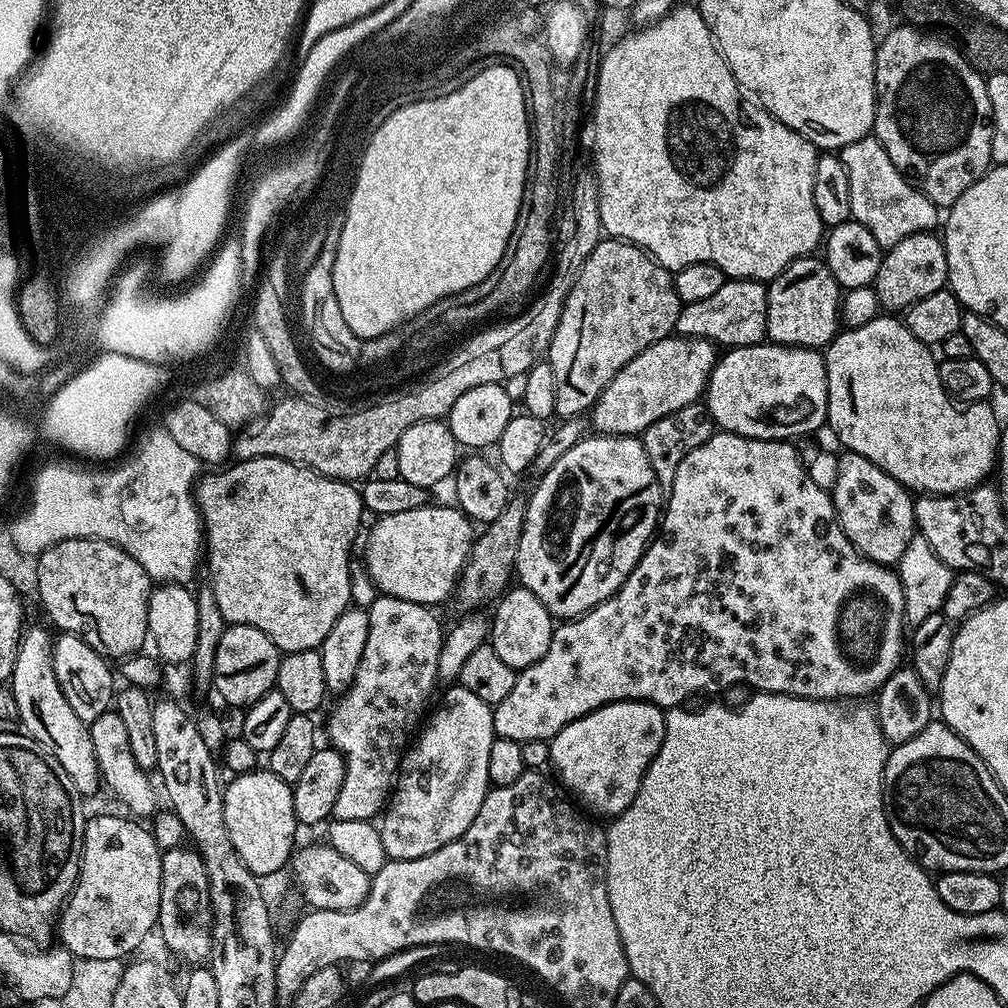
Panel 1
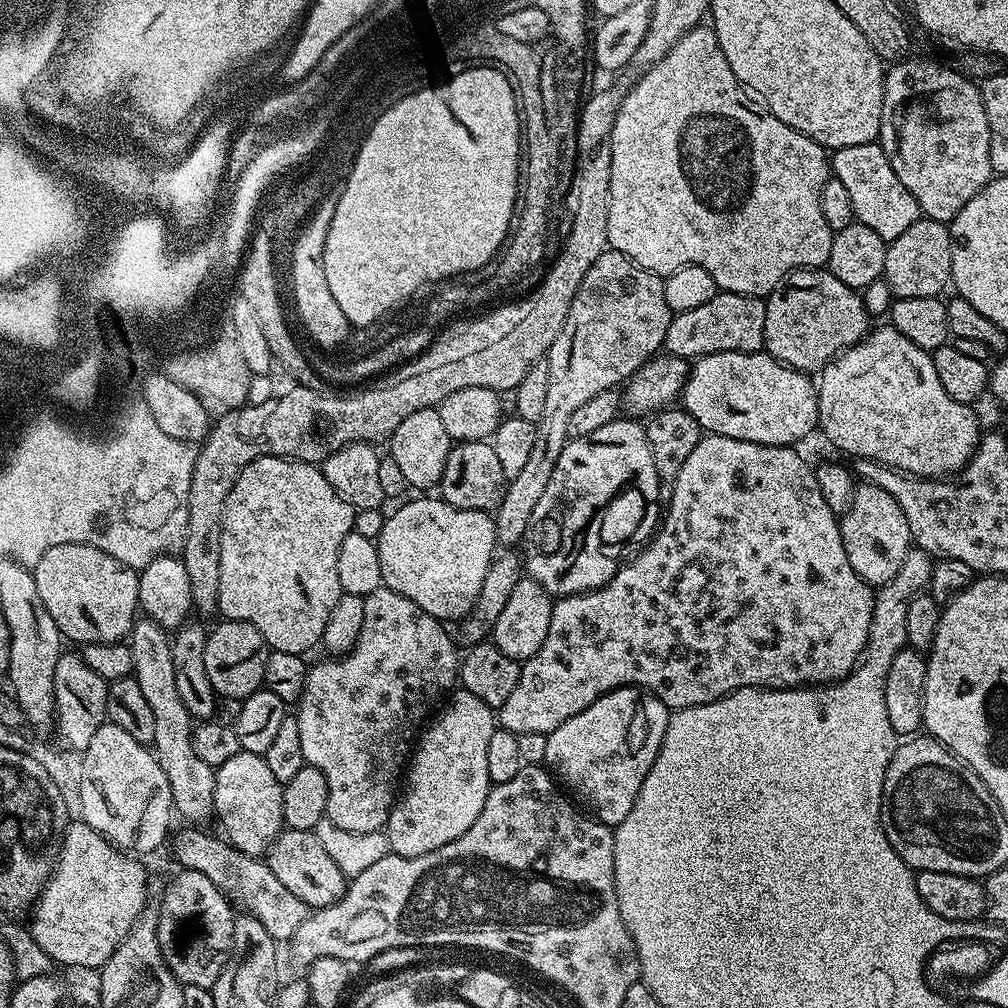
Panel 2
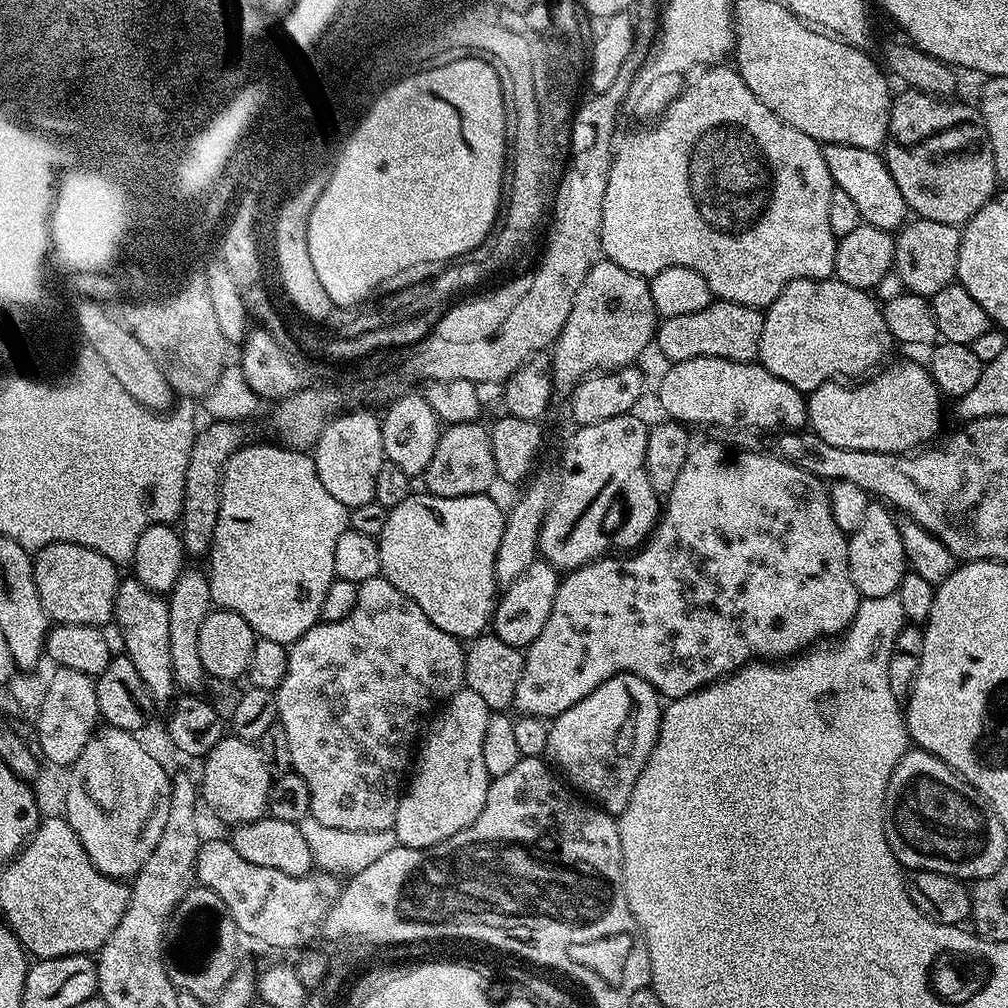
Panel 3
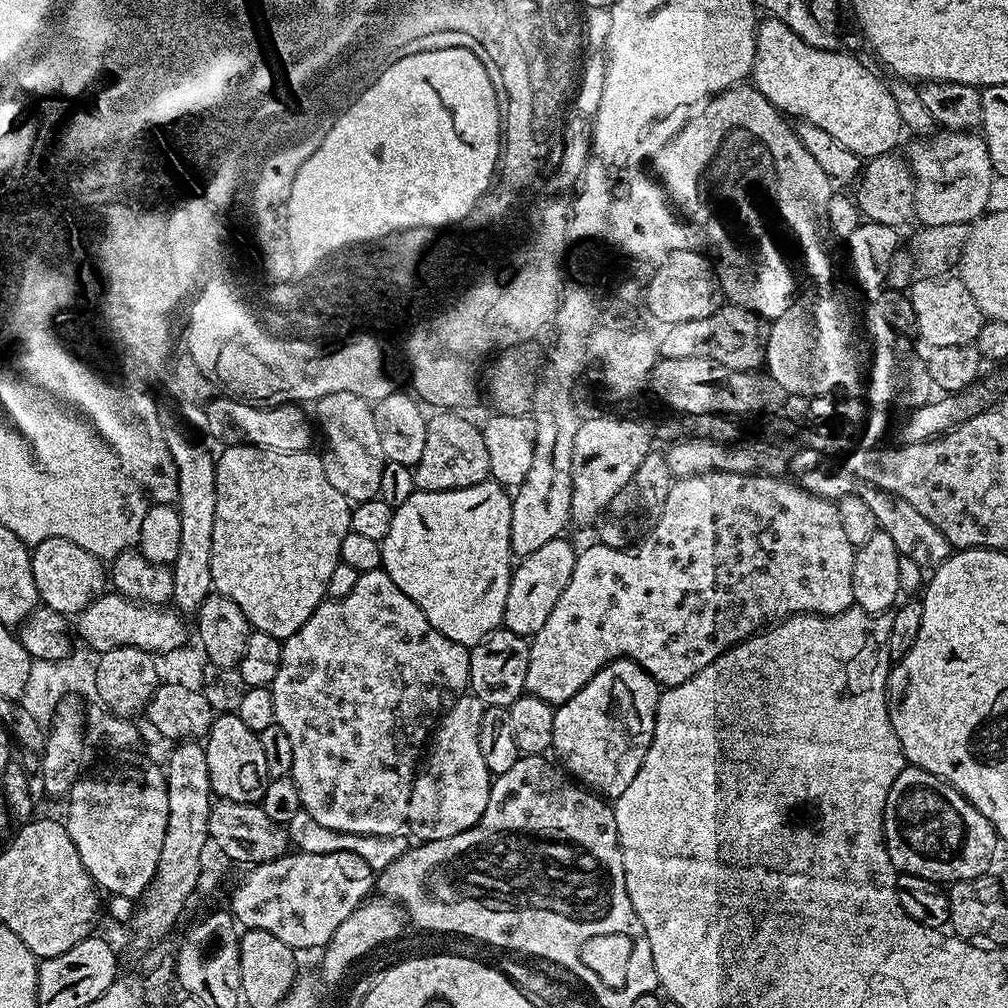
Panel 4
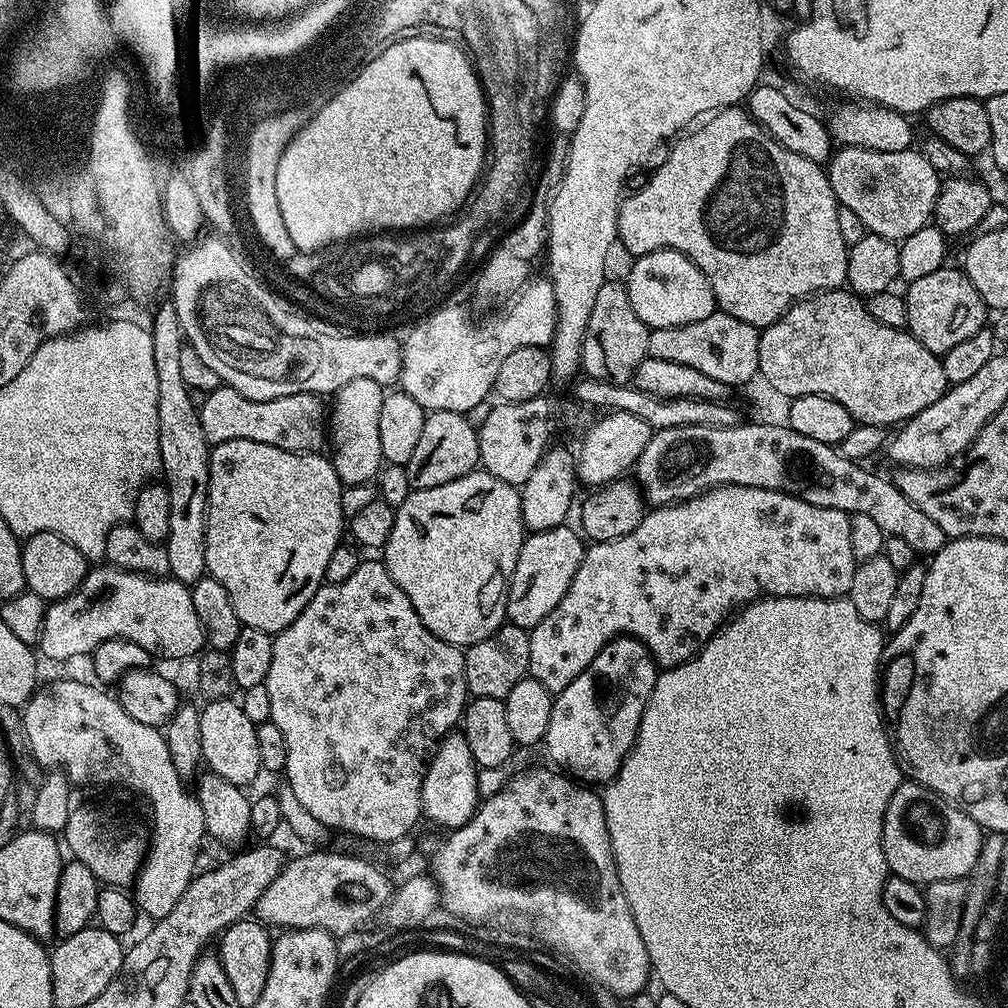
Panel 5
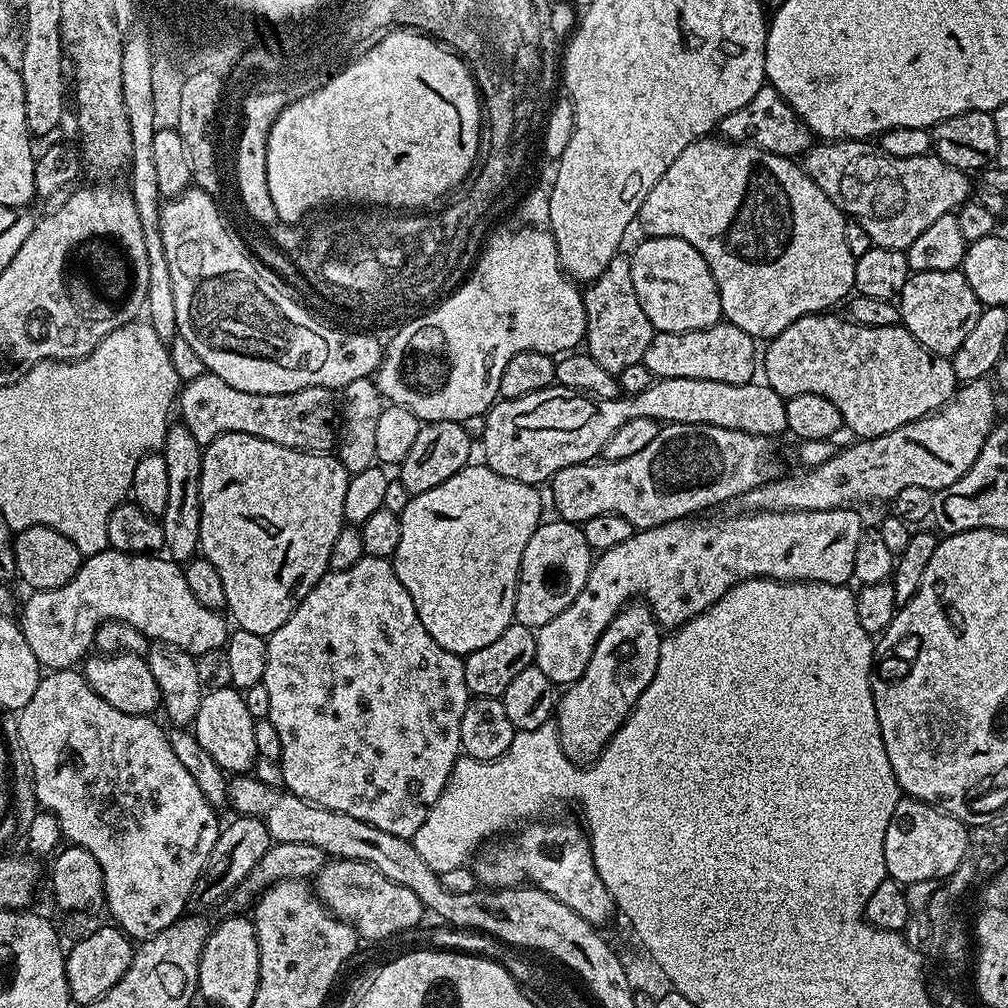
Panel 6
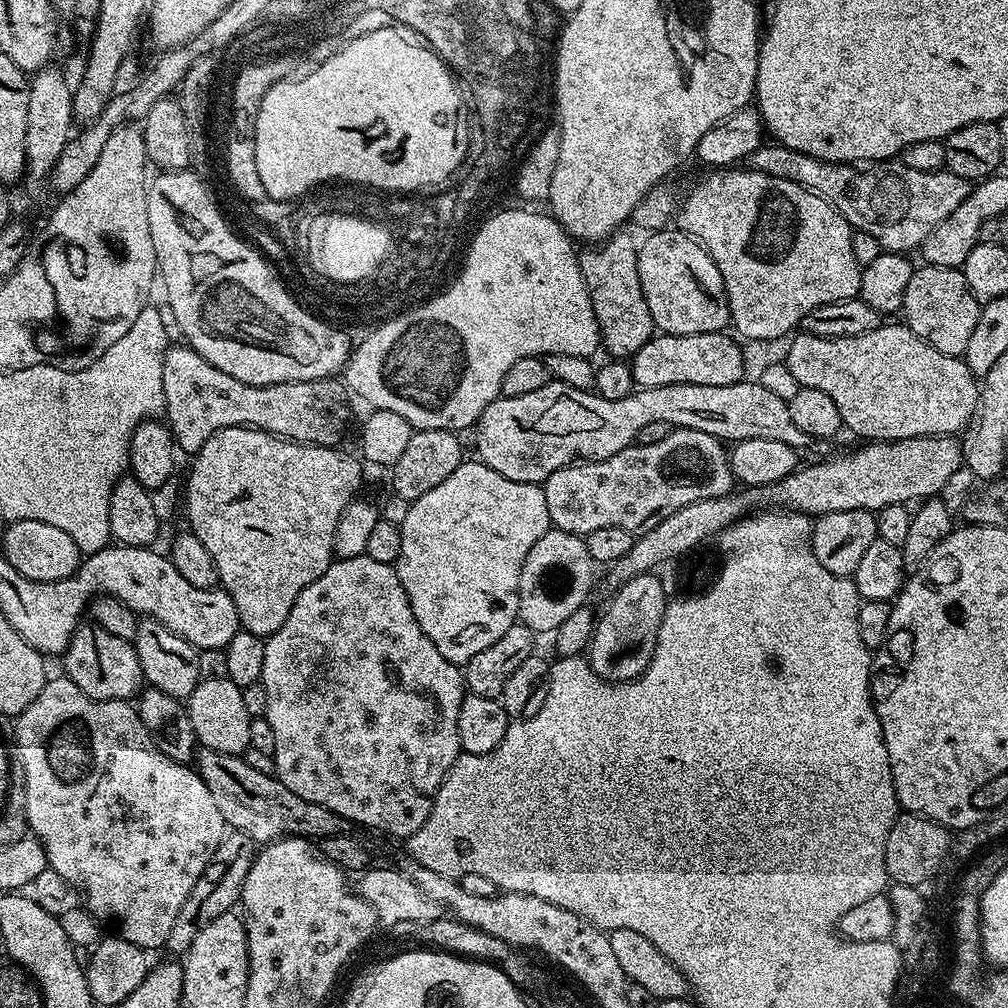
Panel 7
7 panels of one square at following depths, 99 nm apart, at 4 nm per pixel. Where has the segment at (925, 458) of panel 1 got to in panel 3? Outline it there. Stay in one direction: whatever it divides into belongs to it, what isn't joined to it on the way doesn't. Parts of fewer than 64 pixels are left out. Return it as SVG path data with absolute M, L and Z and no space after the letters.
M912 360L890 364L859 382L829 382L815 388L806 400L811 431L842 450L907 454L931 445L941 435L942 401L932 373Z

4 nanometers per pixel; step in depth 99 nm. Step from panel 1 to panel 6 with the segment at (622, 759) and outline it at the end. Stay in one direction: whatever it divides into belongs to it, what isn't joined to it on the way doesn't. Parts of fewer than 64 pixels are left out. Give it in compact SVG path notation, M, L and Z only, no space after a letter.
M643 602L627 604L610 622L610 626L606 626L606 630L594 646L594 654L590 654L590 662L582 678L578 678L563 689L554 709L554 723L560 738L560 746L569 760L578 765L595 760L600 755L600 751L610 742L613 734L624 725L624 721L632 713L632 707L638 702L642 690L650 686L658 670L661 639L662 629L652 617L652 611Z

